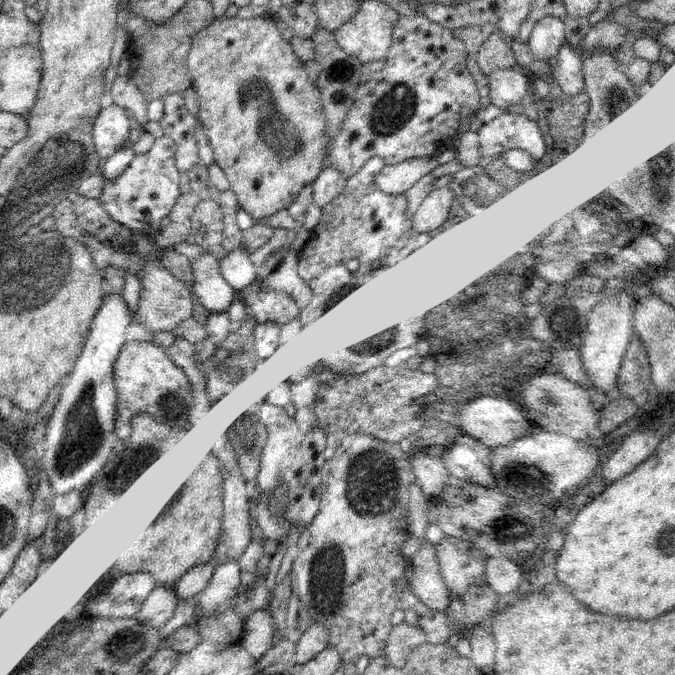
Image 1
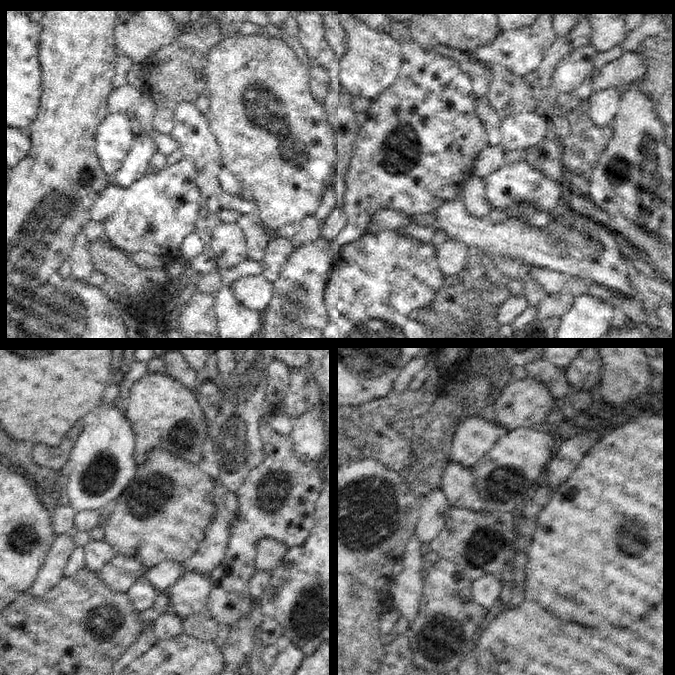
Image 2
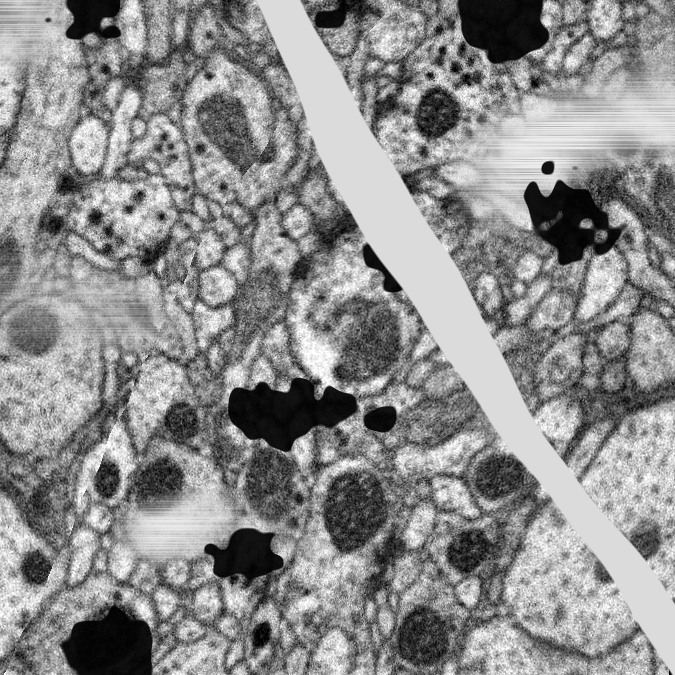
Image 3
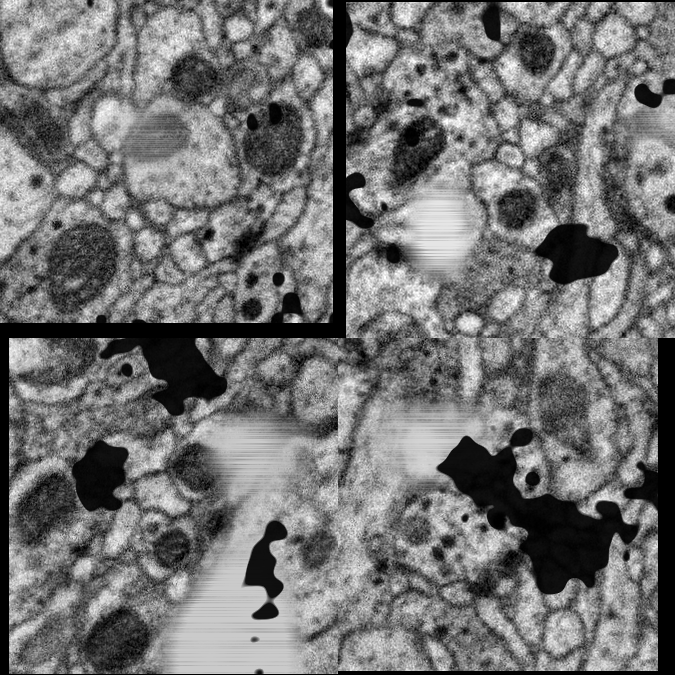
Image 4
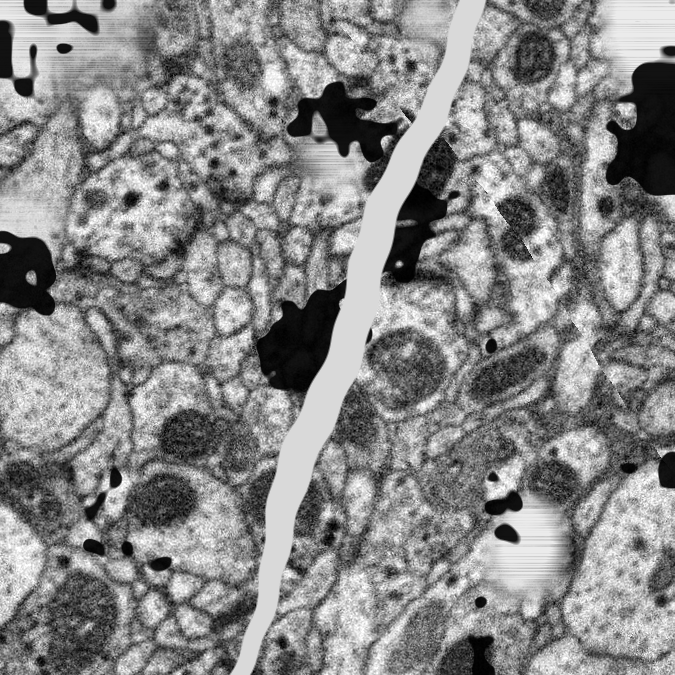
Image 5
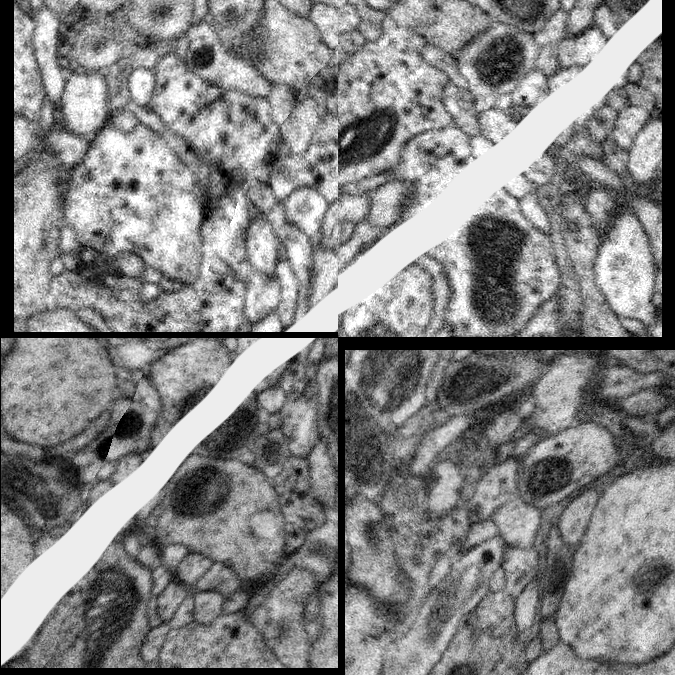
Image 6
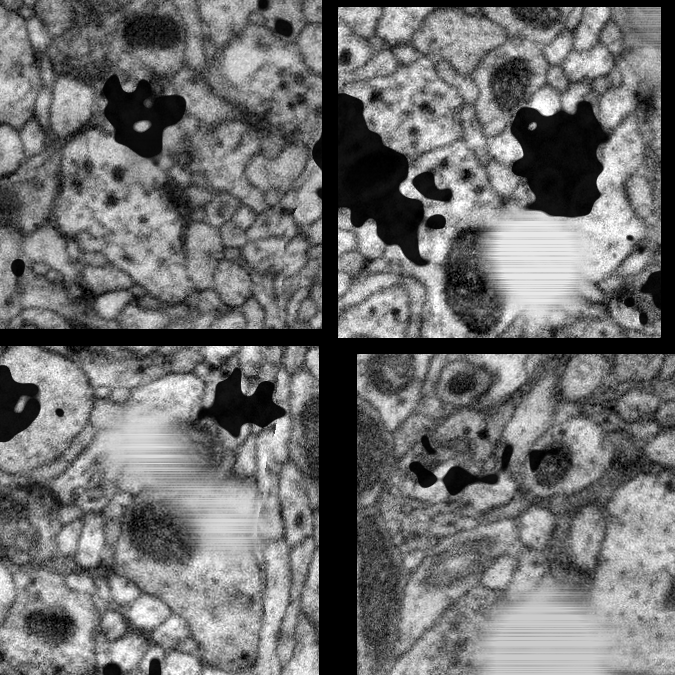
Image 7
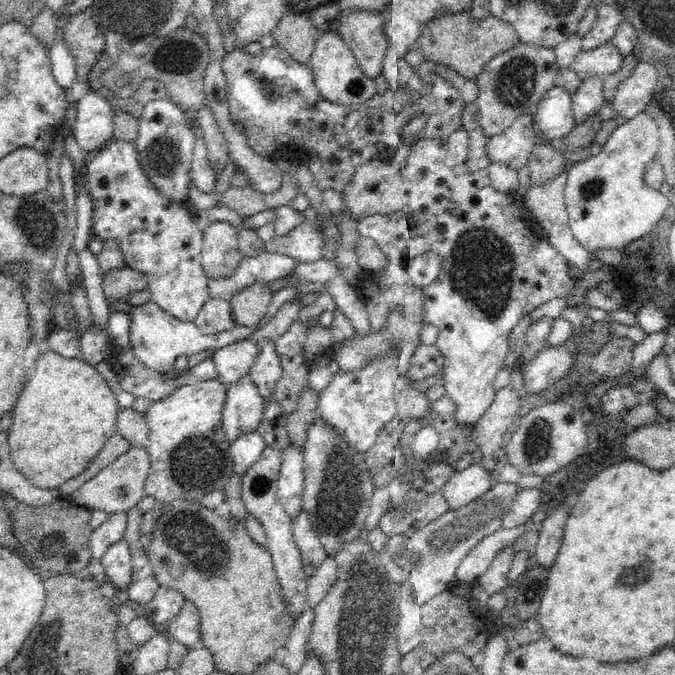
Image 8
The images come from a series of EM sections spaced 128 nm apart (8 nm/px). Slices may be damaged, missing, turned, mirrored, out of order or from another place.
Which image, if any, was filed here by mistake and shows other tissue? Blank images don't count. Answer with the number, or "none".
none

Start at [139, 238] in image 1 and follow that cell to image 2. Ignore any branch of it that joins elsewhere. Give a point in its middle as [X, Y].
[197, 318]

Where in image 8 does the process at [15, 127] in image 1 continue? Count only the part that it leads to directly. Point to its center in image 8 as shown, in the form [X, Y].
[23, 173]

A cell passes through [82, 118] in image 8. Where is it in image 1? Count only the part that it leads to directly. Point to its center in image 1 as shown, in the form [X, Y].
[111, 131]

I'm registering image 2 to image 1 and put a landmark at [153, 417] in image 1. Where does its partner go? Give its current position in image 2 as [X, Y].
[164, 445]

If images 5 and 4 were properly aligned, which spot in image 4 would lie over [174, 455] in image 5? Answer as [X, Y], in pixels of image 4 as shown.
[180, 101]

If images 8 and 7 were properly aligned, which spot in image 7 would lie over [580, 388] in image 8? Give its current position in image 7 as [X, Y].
[595, 408]

